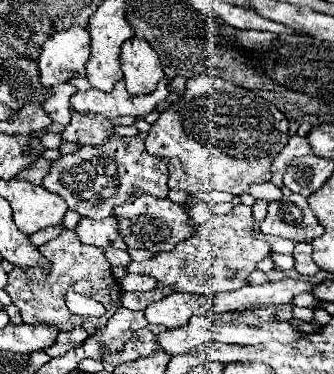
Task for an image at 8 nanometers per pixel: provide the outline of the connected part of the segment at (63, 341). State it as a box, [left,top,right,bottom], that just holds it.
[44,326,88,356]

